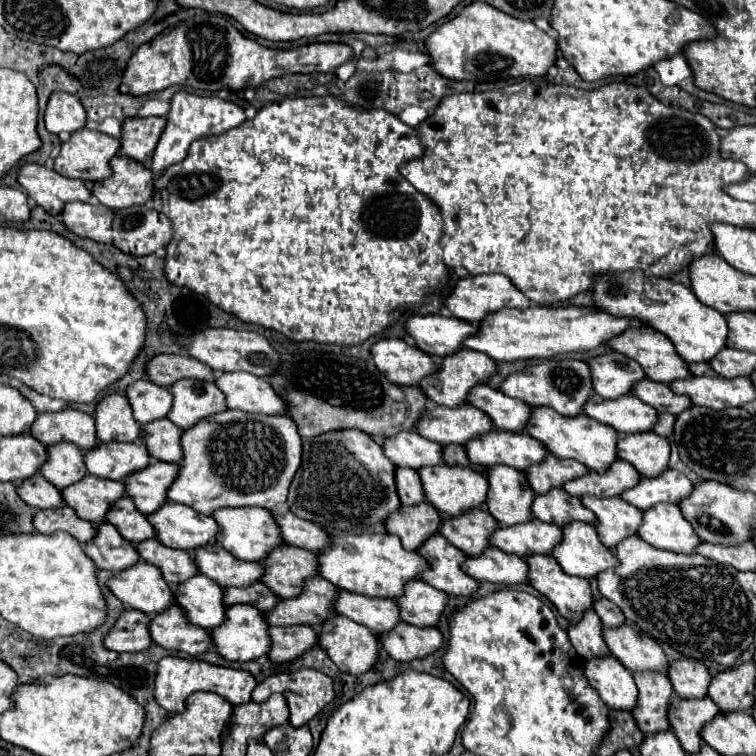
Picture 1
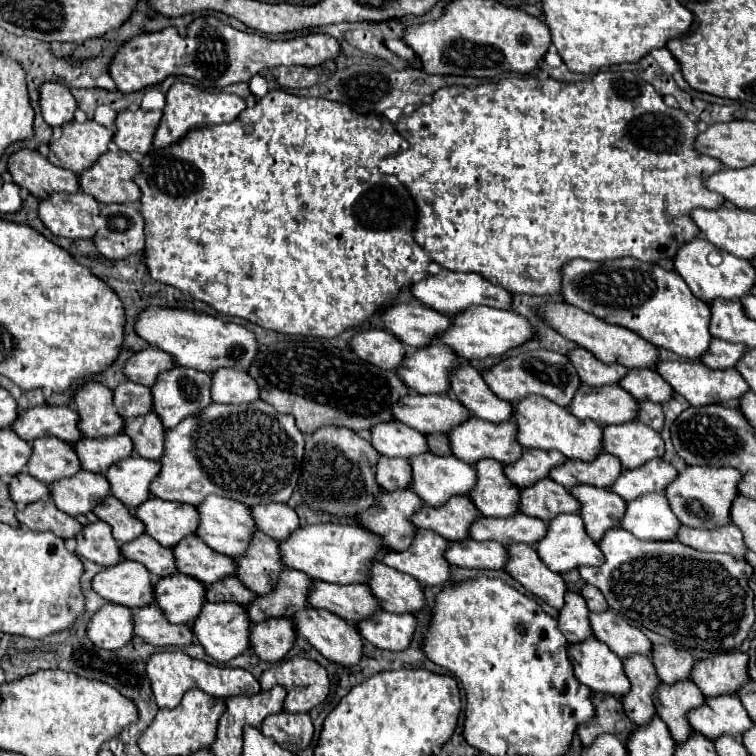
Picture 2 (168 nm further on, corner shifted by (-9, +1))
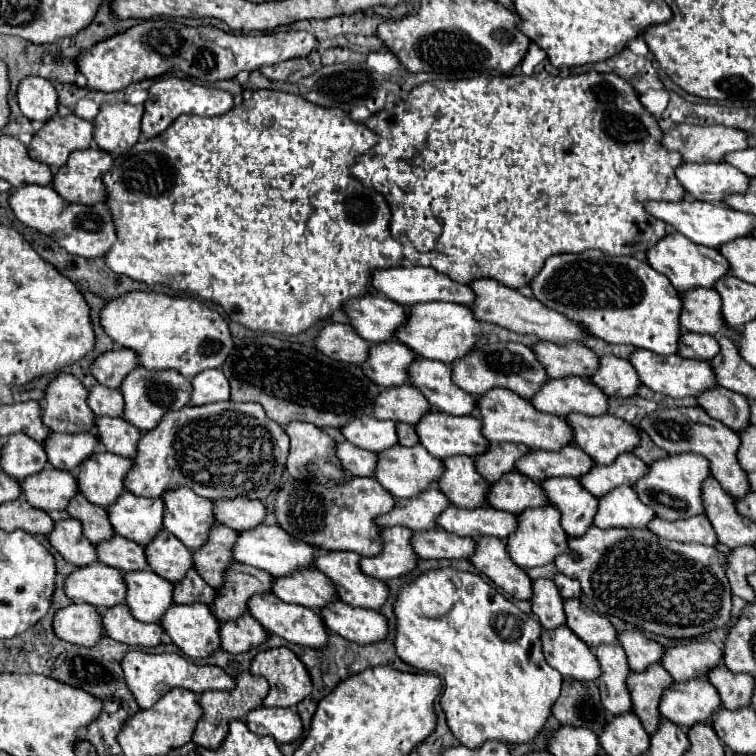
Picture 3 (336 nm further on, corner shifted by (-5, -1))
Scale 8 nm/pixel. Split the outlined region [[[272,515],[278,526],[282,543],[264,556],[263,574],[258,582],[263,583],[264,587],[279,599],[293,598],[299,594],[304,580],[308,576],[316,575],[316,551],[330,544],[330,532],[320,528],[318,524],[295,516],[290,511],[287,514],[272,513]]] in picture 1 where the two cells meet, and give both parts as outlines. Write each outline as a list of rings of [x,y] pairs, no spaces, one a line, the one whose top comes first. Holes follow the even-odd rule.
[[[290,511],[287,514],[272,513],[272,515],[282,543],[314,553],[330,544],[330,532],[320,528],[318,524],[303,520]]]
[[[281,543],[264,556],[263,574],[258,582],[279,599],[299,594],[304,580],[316,575],[316,553],[290,544]]]

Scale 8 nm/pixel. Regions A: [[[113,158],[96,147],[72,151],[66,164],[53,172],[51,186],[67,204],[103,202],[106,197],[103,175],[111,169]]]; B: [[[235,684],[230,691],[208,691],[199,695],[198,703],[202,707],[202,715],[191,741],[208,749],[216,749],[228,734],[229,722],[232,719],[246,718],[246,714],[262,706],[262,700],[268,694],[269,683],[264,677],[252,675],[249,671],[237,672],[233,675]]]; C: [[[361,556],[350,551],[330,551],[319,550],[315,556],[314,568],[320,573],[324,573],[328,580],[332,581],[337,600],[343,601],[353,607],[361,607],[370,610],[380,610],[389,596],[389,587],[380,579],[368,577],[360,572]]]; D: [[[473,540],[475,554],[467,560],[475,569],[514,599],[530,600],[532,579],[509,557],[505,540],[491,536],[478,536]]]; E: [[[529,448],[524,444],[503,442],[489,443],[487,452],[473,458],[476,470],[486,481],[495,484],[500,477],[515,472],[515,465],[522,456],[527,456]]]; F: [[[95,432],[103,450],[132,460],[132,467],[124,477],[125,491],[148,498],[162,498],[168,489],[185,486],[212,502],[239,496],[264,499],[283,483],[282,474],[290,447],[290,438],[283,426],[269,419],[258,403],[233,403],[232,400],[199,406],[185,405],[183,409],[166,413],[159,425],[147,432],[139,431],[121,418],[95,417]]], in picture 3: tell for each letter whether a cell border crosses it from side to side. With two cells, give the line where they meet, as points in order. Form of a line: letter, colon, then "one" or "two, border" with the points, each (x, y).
A: one
B: one
C: one
D: one
E: one
F: two, border (142, 432), (135, 444), (135, 455), (130, 459)

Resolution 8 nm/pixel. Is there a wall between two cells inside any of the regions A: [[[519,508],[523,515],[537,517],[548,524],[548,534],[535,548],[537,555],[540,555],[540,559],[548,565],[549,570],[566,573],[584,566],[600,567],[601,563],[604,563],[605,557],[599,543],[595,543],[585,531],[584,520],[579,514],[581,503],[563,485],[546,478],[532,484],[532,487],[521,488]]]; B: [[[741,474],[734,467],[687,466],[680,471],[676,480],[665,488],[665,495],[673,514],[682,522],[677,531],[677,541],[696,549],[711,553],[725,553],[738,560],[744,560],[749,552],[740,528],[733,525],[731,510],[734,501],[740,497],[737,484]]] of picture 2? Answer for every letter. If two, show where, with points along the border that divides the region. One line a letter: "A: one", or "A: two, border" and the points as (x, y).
A: two, border (578, 514), (562, 512), (547, 522)
B: two, border (732, 524), (712, 528), (682, 526)

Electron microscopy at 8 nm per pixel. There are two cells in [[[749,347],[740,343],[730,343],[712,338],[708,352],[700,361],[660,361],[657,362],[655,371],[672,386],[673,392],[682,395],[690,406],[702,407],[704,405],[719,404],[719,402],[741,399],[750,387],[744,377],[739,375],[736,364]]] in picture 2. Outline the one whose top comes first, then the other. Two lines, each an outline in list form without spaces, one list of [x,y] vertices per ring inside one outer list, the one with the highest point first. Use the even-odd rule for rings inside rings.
[[[712,338],[708,352],[701,357],[700,361],[709,369],[714,370],[736,368],[736,364],[748,348],[740,343]]]
[[[660,361],[657,362],[655,371],[672,386],[673,392],[682,395],[690,406],[702,407],[704,405],[719,404],[719,402],[741,399],[750,387],[744,377],[739,375],[736,368],[714,370],[709,369],[701,361]]]

